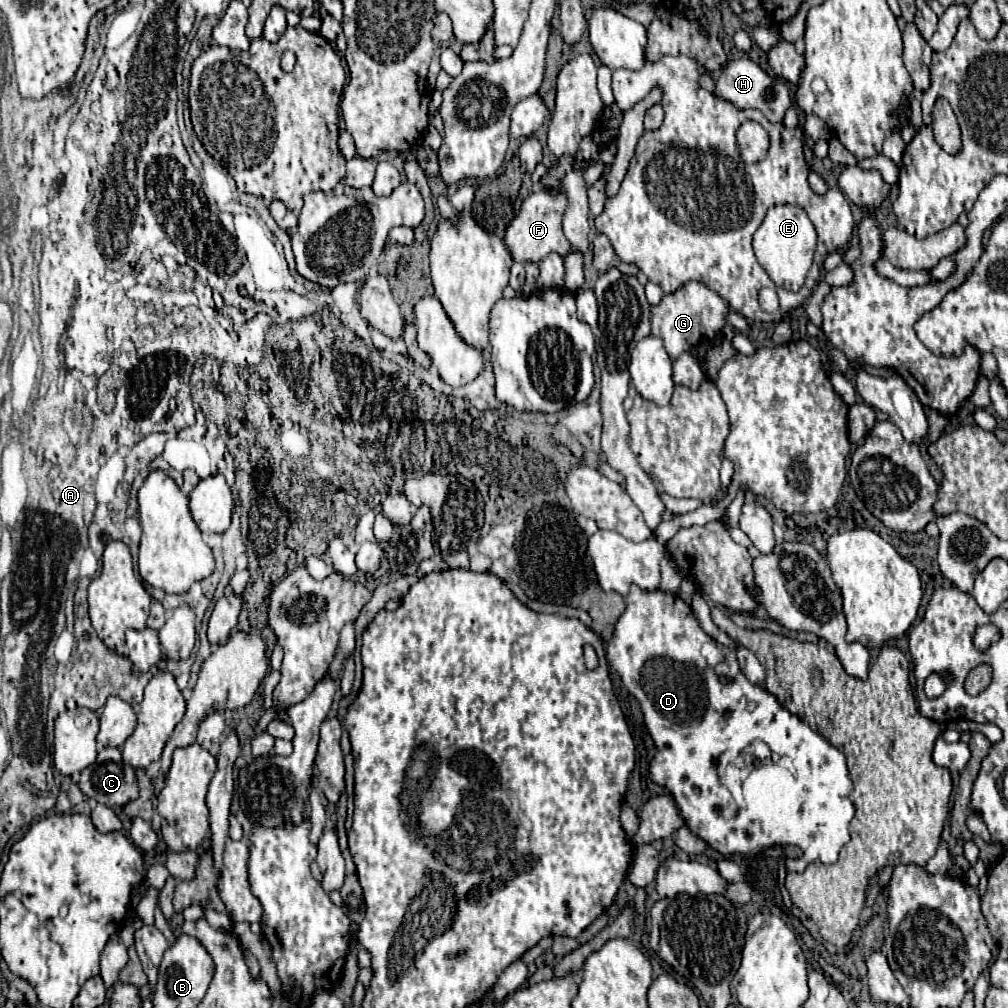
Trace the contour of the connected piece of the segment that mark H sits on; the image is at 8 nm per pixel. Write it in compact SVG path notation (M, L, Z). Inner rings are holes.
M743 56L739 60L731 60L723 70L721 76L715 82L715 96L721 100L731 102L737 110L747 110L747 108L755 108L759 112L763 112L763 116L777 124L783 122L783 116L787 112L787 108L791 106L791 96L789 90L785 86L783 80L777 78L769 78L759 64L755 64L749 56Z

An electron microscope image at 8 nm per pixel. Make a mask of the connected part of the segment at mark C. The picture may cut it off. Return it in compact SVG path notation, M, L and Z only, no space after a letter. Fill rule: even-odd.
M105 746L97 754L97 762L81 772L79 788L87 798L105 806L125 806L139 798L139 782L135 768L123 764L119 748Z

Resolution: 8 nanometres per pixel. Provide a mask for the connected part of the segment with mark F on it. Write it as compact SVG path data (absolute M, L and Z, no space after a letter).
M541 188L539 192L533 192L523 200L519 214L509 224L505 238L503 238L517 262L541 262L549 252L557 252L559 256L569 254L571 244L565 238L563 228L561 228L567 204L569 204L567 194L563 190L553 192L553 190L547 190L547 188Z

